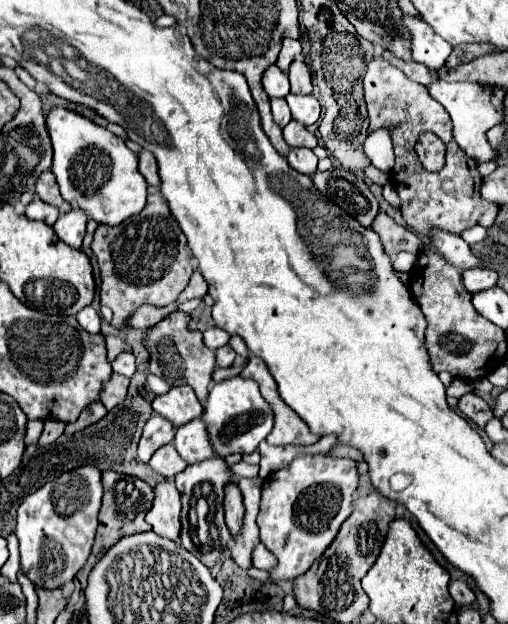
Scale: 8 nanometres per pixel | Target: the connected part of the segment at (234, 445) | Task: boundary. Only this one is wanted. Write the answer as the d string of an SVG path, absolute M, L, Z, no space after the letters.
M234 376L224 382L216 382L210 388L208 402L204 406L204 422L218 456L226 454L250 454L258 444L272 432L274 412L270 404L262 398L258 384L254 380Z

